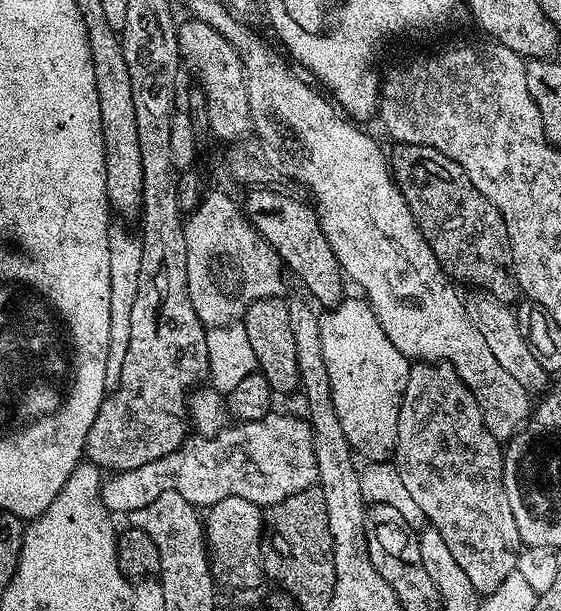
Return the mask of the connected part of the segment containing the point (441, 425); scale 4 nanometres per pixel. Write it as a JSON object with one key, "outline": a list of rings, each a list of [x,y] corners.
{"outline":[[[416,362],[409,367],[406,390],[404,391],[403,398],[400,400],[398,434],[394,438],[394,444],[396,444],[394,467],[397,474],[402,478],[403,484],[406,485],[406,491],[414,497],[414,502],[418,502],[418,506],[422,506],[422,514],[425,521],[431,527],[436,528],[438,534],[442,534],[442,538],[446,541],[446,546],[450,550],[450,554],[454,554],[454,562],[458,566],[462,566],[462,571],[466,573],[466,578],[470,578],[470,583],[474,585],[476,592],[487,594],[498,590],[498,586],[502,586],[502,582],[506,582],[506,578],[512,572],[517,571],[516,555],[522,551],[518,526],[514,523],[514,514],[510,510],[510,498],[506,498],[506,490],[504,489],[504,454],[502,444],[494,434],[490,434],[490,430],[484,421],[482,410],[474,398],[474,394],[465,386],[462,378],[458,378],[458,374],[449,364],[443,362]]]}

